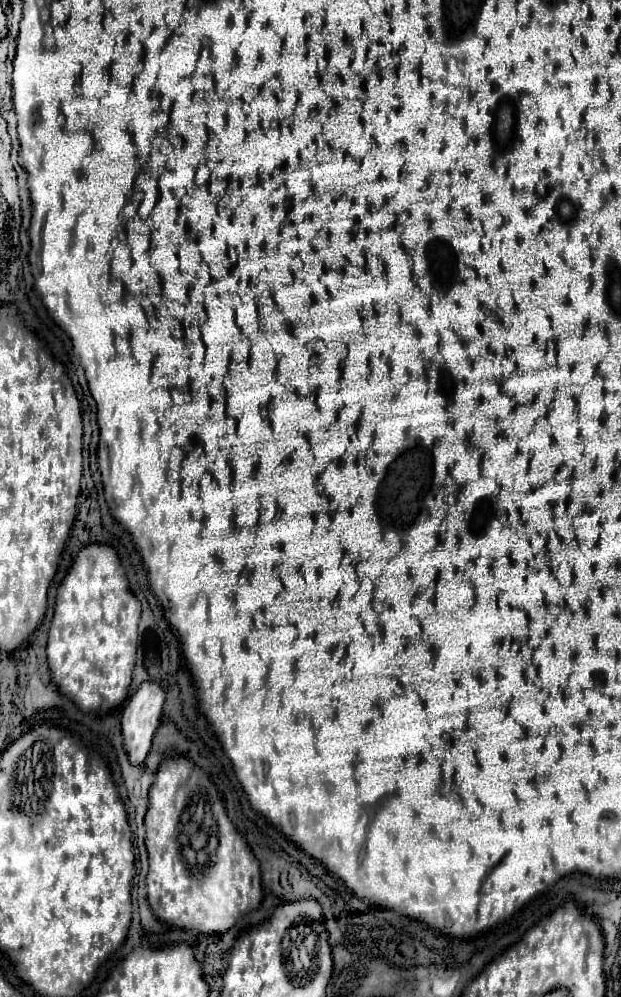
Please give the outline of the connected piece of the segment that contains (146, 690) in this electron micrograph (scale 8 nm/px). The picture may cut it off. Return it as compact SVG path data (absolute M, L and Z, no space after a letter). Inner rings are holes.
M142 683L122 709L124 749L132 765L144 765L152 737L162 719L164 689L158 683Z

